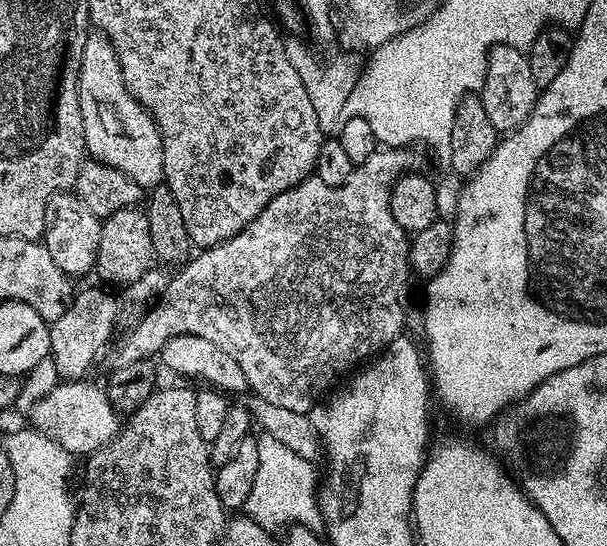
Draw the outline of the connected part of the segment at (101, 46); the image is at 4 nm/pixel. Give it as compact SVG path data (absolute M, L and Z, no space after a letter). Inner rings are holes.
M90 31L83 46L81 69L77 79L79 110L83 114L85 151L90 157L115 170L123 170L131 182L143 190L152 190L165 178L163 142L153 115L129 93L123 82L123 70L111 42L103 33Z

